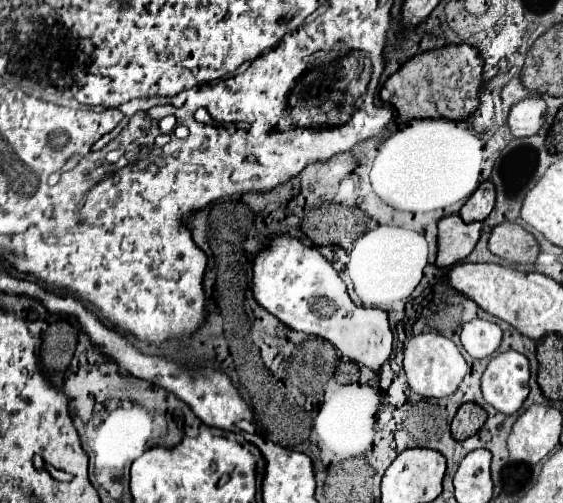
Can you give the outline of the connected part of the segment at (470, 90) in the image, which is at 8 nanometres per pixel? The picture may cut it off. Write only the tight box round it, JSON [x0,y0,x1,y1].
[379,43,483,123]

